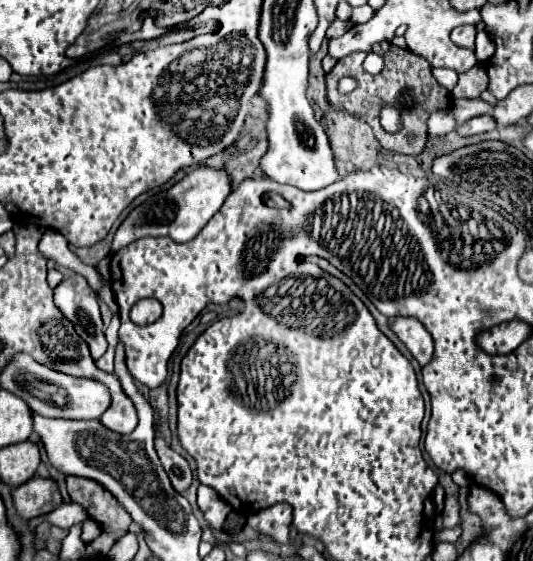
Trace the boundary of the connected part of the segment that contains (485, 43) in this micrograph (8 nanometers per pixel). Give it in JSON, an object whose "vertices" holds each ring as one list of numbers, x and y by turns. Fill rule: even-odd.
{"vertices":[[483,30,477,32,475,52,477,52,477,60,479,62,489,62,489,58,495,54,495,44,491,42,491,38,487,38,487,34]]}

